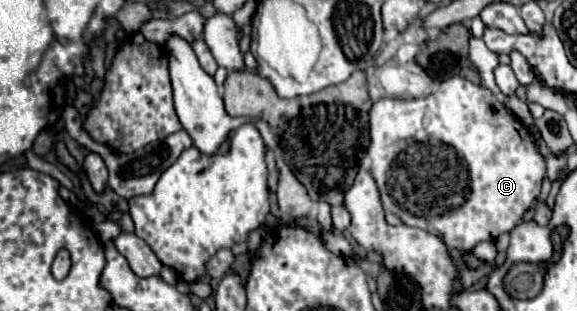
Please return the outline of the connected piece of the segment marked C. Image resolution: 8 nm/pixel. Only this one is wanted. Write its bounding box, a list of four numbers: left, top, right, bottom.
[368,76,546,252]

